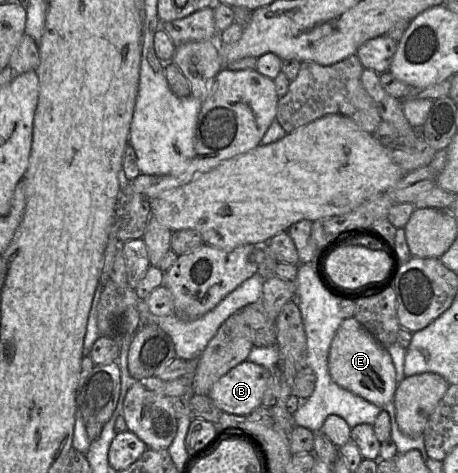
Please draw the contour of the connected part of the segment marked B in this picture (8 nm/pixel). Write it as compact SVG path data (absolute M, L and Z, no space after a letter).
M246 360L222 376L208 397L225 413L249 415L262 406L270 375L265 367Z

